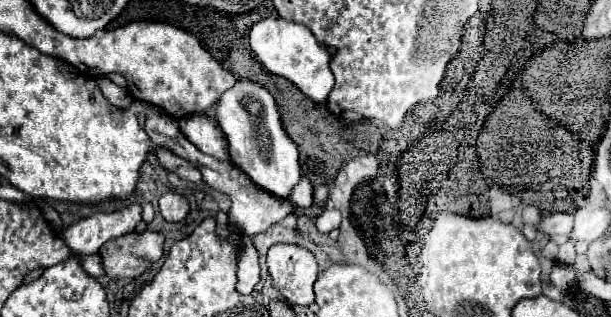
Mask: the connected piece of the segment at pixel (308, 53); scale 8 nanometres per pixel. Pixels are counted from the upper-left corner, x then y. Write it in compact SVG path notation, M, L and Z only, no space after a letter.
M268 17L250 27L250 47L256 59L274 75L292 81L314 103L324 103L334 87L334 77L328 67L330 55L324 45L316 41L312 31L300 23L290 23L282 17Z

